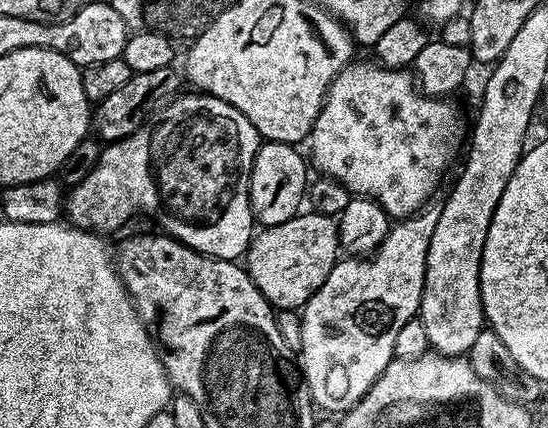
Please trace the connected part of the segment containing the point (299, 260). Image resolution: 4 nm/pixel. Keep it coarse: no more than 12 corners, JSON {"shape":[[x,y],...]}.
{"shape":[[337,222],[262,227],[244,266],[271,307],[300,309],[340,258]]}

